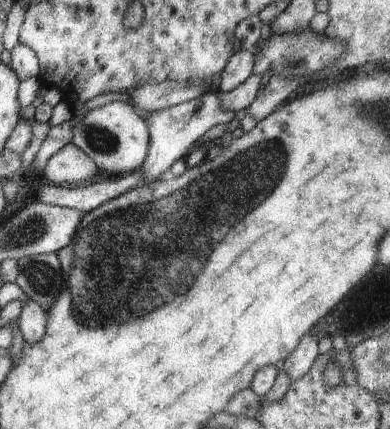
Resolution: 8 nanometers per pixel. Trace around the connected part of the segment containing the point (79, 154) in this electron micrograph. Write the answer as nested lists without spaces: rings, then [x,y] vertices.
[[[70,142],[48,158],[44,176],[57,186],[74,187],[94,181],[100,170],[87,154]]]

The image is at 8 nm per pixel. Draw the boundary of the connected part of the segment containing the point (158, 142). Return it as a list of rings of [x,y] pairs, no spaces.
[[[205,92],[189,101],[178,103],[164,110],[151,112],[146,118],[146,126],[150,132],[150,144],[147,148],[146,160],[141,164],[139,171],[145,183],[158,181],[163,174],[169,172],[176,160],[184,157],[188,148],[192,146],[208,129],[220,123],[228,123],[235,117],[232,110],[222,108],[222,100],[216,92]]]

